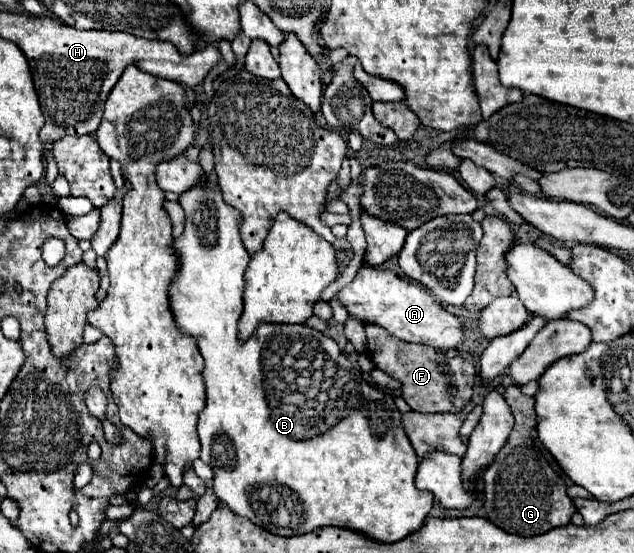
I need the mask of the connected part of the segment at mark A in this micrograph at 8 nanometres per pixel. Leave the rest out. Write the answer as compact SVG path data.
M361 265L357 277L337 293L337 299L359 321L381 325L393 337L405 339L409 343L421 343L447 351L459 347L465 339L463 321L457 315L449 313L423 285L405 281L383 267Z

